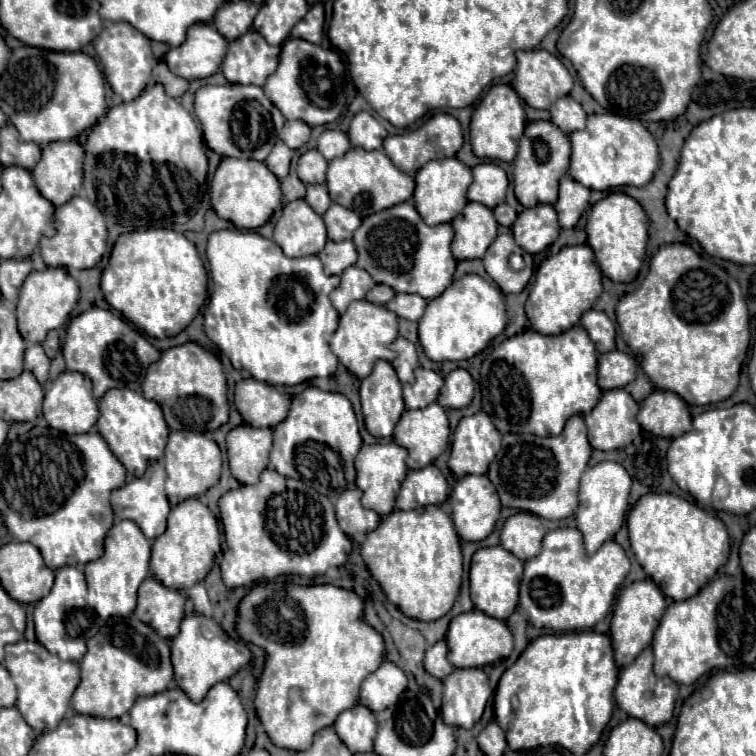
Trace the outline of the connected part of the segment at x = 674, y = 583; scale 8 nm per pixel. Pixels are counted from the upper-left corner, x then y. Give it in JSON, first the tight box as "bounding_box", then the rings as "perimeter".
{"bounding_box":[626,494,730,600],"perimeter":[[[644,494],[628,512],[626,524],[638,564],[672,600],[694,596],[714,578],[730,554],[730,538],[722,520],[676,494]]]}

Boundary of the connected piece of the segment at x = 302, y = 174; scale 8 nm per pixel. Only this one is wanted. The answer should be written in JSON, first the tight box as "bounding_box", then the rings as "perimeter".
{"bounding_box":[296,148,328,184],"perimeter":[[[314,148],[314,150],[306,150],[300,156],[296,172],[304,184],[324,184],[326,182],[326,168],[328,168],[326,158]]]}

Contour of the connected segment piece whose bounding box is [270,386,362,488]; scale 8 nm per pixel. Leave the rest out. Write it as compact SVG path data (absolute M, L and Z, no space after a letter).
M310 386L304 392L300 392L298 396L294 396L288 418L274 428L274 446L270 452L270 466L276 472L280 472L282 476L300 480L302 476L296 470L296 448L308 440L322 442L322 444L330 446L342 458L344 474L346 474L344 488L354 488L354 480L356 480L354 458L362 446L362 438L358 432L358 422L356 422L356 414L352 410L352 404L344 394L324 392L320 388Z

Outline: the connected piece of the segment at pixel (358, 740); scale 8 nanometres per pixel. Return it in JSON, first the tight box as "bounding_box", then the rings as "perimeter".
{"bounding_box":[334,704,376,754],"perimeter":[[[356,704],[354,708],[344,710],[336,718],[334,730],[352,754],[370,752],[376,738],[376,718],[370,712],[370,708]]]}

